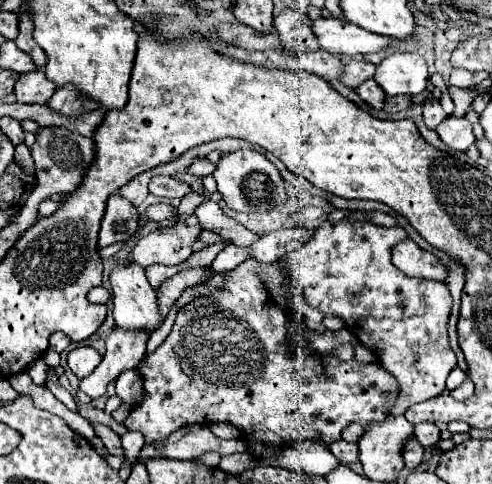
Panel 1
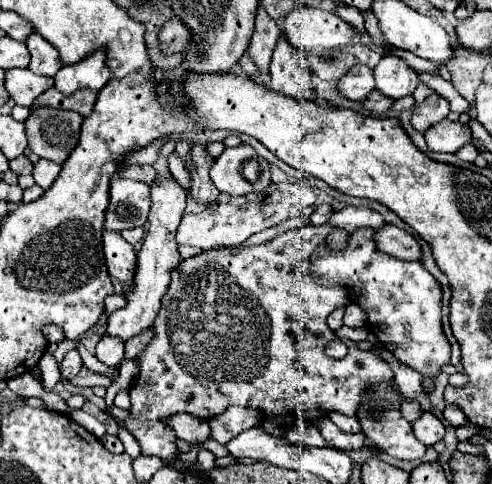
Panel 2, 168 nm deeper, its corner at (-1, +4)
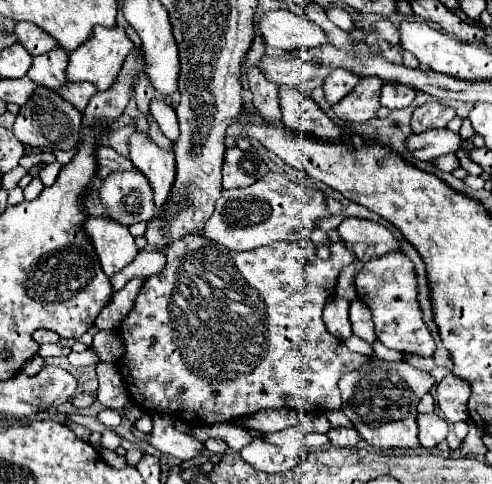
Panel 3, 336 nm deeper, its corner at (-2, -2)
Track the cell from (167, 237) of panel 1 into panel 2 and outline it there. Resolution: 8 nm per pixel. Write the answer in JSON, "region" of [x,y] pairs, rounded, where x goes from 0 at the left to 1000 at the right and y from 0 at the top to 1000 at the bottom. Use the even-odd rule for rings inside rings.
{"region":[[[555,378],[547,382],[547,390],[539,390],[539,399],[510,399],[510,403],[498,403],[498,407],[465,407],[457,399],[449,399],[433,424],[425,432],[417,432],[413,440],[376,440],[372,452],[368,452],[368,465],[356,481],[360,490],[360,506],[384,506],[384,510],[409,510],[409,514],[445,514],[449,506],[461,510],[461,506],[490,506],[498,494],[506,494],[514,481],[526,481],[543,469],[555,469],[579,452],[596,452],[596,448],[608,448],[612,432],[628,428],[640,419],[640,399],[628,382],[620,378],[567,378],[555,386]]]}

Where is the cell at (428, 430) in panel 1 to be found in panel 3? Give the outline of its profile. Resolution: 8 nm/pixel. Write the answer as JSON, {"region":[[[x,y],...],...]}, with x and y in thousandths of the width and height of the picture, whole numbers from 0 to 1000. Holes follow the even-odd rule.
{"region":[[[854,853],[850,857],[850,907],[866,928],[886,924],[911,899],[911,874],[886,853]]]}

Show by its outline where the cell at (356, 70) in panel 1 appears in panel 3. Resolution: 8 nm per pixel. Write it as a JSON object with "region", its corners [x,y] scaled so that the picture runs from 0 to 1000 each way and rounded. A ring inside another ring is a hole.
{"region":[[[565,110],[565,114],[537,114],[524,126],[524,143],[537,151],[541,163],[549,163],[561,176],[602,180],[614,167],[634,163],[646,138],[638,138],[630,122],[598,118],[589,110]]]}

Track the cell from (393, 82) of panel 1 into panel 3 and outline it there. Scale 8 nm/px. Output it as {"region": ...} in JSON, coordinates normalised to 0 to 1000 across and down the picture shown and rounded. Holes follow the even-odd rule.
{"region":[[[780,171],[772,213],[789,225],[821,225],[841,209],[841,196],[846,192],[833,188],[833,180],[817,180],[809,171]]]}

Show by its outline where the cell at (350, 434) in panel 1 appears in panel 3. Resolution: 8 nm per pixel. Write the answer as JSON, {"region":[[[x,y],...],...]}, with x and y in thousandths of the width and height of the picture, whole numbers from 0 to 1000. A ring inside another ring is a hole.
{"region":[[[760,738],[756,746],[732,754],[715,771],[703,771],[687,800],[695,808],[695,849],[699,853],[659,853],[679,882],[720,878],[740,911],[760,928],[829,928],[850,924],[850,878],[846,878],[846,837],[882,800],[886,783],[878,771],[854,767],[825,746],[776,746]]]}

